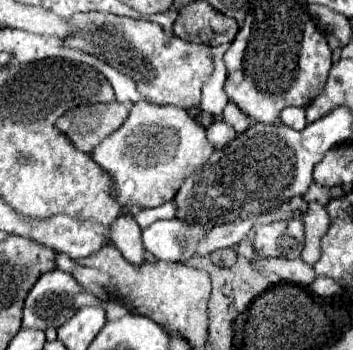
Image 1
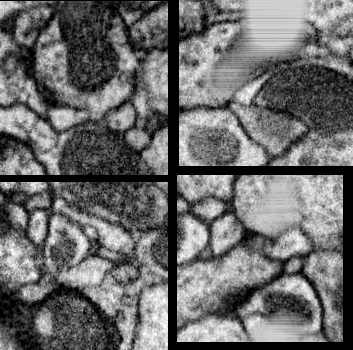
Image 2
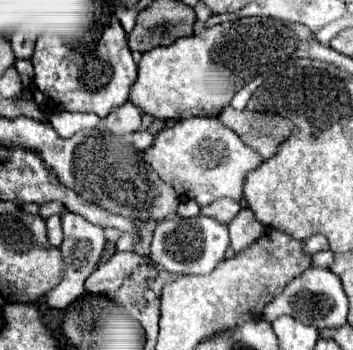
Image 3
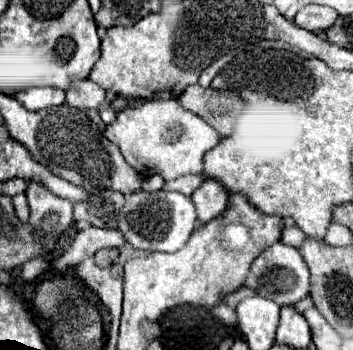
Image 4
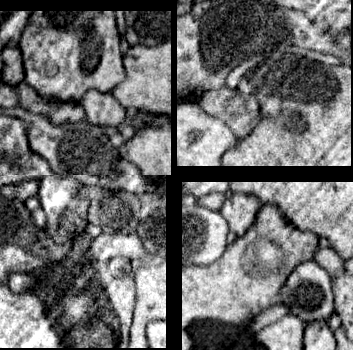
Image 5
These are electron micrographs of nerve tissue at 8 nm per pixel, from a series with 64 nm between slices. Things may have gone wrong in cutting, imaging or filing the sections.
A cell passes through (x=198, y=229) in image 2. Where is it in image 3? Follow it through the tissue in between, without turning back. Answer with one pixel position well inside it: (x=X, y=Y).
(x=185, y=246)

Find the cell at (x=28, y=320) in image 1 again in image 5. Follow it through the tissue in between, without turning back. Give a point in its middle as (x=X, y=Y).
(x=309, y=294)

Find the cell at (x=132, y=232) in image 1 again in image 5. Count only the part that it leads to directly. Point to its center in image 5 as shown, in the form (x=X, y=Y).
(x=240, y=210)

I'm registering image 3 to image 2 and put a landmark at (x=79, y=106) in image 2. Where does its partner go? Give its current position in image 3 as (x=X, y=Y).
(x=83, y=116)

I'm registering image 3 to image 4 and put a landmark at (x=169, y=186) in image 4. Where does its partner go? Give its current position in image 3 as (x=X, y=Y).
(x=204, y=207)

